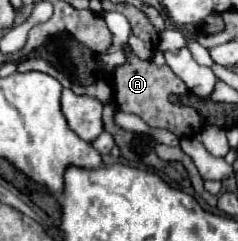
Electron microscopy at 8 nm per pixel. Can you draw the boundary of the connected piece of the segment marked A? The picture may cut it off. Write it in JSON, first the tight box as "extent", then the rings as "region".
{"extent":[115,46,201,138],"region":[[[129,46],[125,50],[125,62],[115,68],[115,86],[117,86],[117,106],[121,112],[131,112],[143,118],[147,124],[157,124],[159,128],[165,128],[173,132],[177,138],[197,134],[201,130],[199,114],[189,106],[175,106],[169,104],[171,94],[187,92],[185,82],[175,76],[175,72],[169,66],[157,66],[153,60],[141,60],[133,54]]]}

